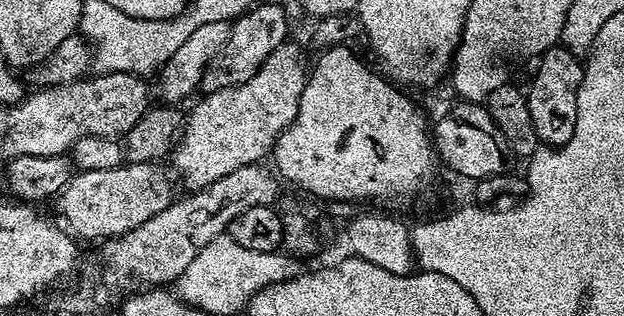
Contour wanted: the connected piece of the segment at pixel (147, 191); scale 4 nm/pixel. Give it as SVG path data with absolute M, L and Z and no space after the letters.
M130 162L115 168L74 173L69 183L55 197L56 217L77 240L108 240L131 232L139 228L139 224L163 212L163 208L174 201L173 186L165 179L165 174L159 167L160 165L151 162Z

